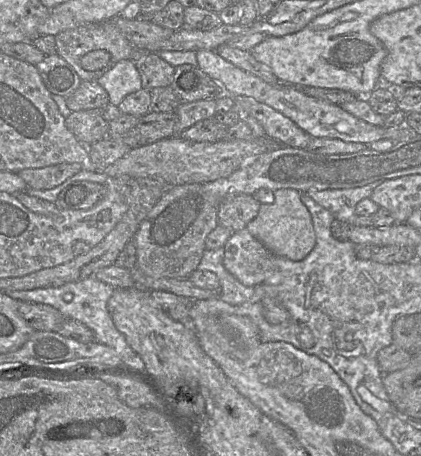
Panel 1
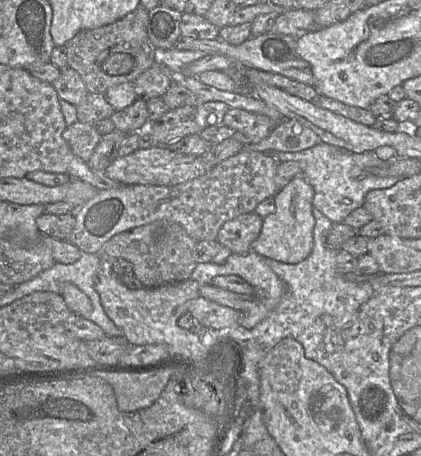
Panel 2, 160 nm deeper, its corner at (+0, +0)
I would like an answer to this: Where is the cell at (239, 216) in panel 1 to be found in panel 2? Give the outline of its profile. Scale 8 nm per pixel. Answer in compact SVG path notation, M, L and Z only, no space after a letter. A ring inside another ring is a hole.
M256 212L239 215L225 222L218 232L217 240L233 254L245 254L258 238L263 220Z

